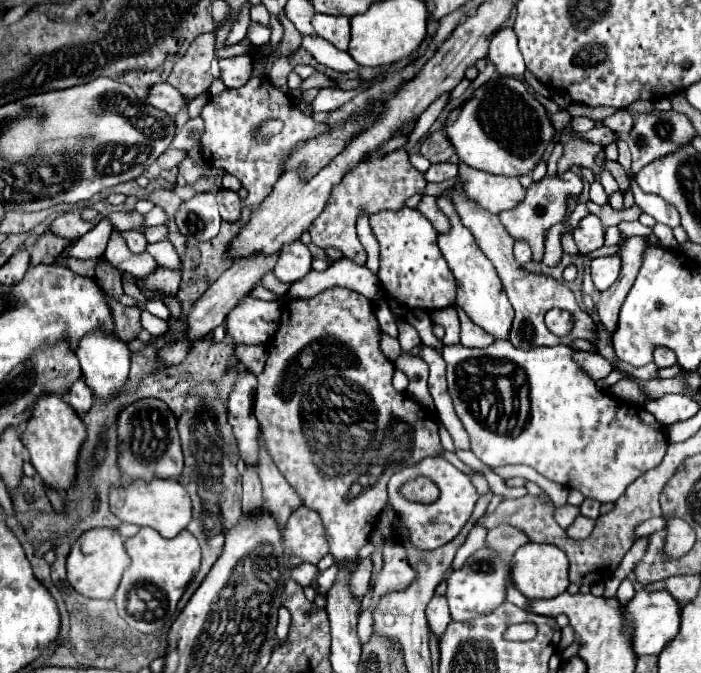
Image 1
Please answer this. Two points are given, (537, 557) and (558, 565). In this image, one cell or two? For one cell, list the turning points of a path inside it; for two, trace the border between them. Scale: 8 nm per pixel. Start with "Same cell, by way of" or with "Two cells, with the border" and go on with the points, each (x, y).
Same cell, by way of (547, 563)

